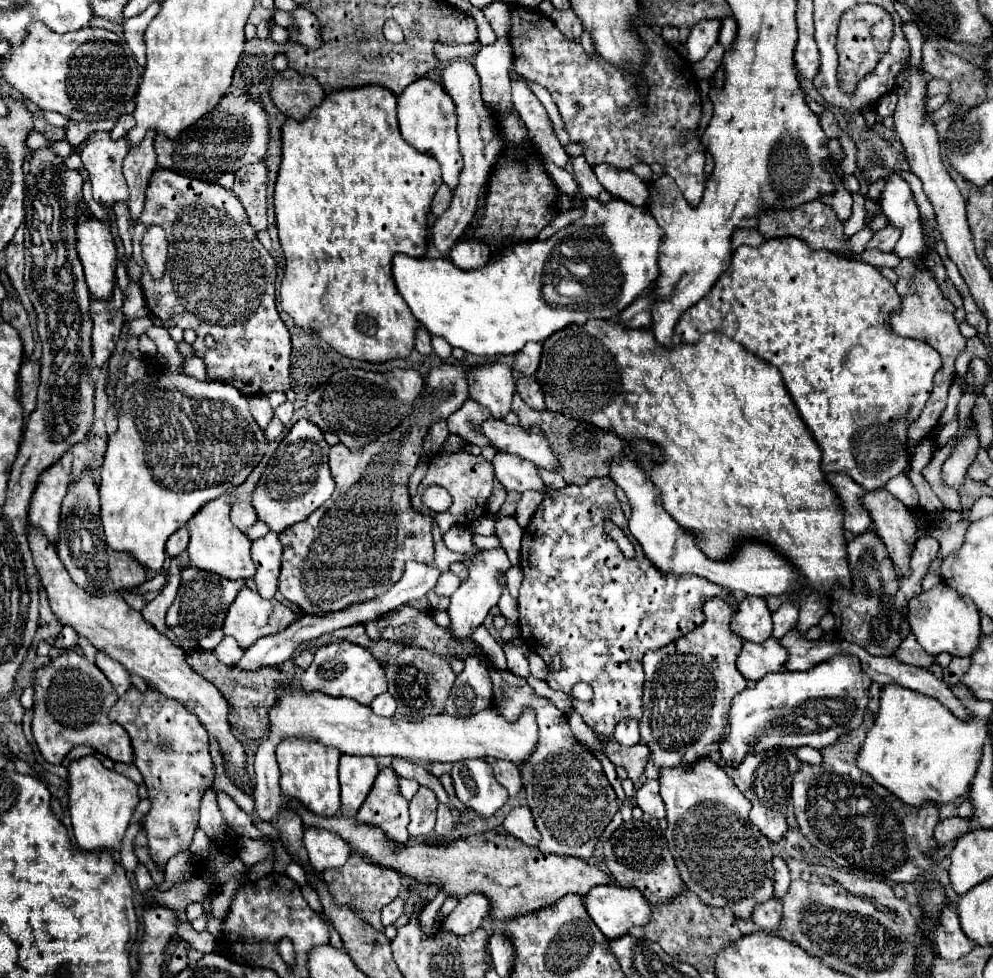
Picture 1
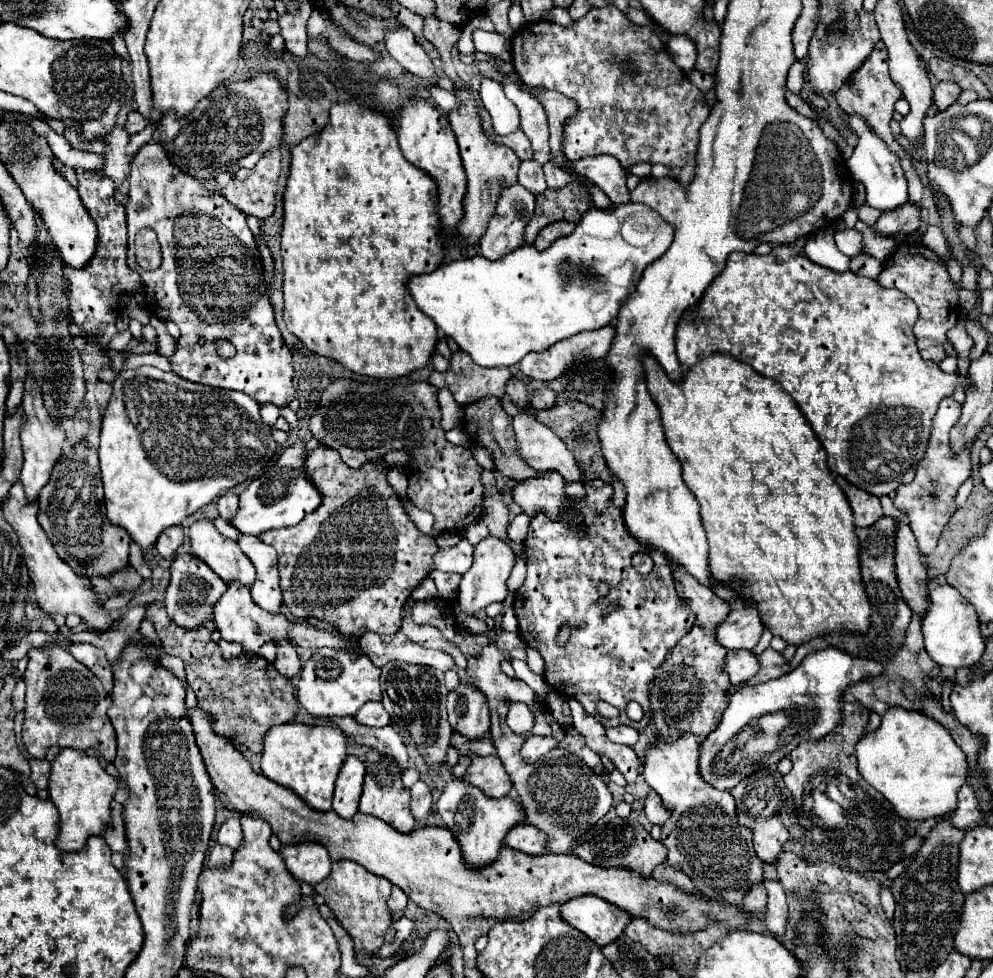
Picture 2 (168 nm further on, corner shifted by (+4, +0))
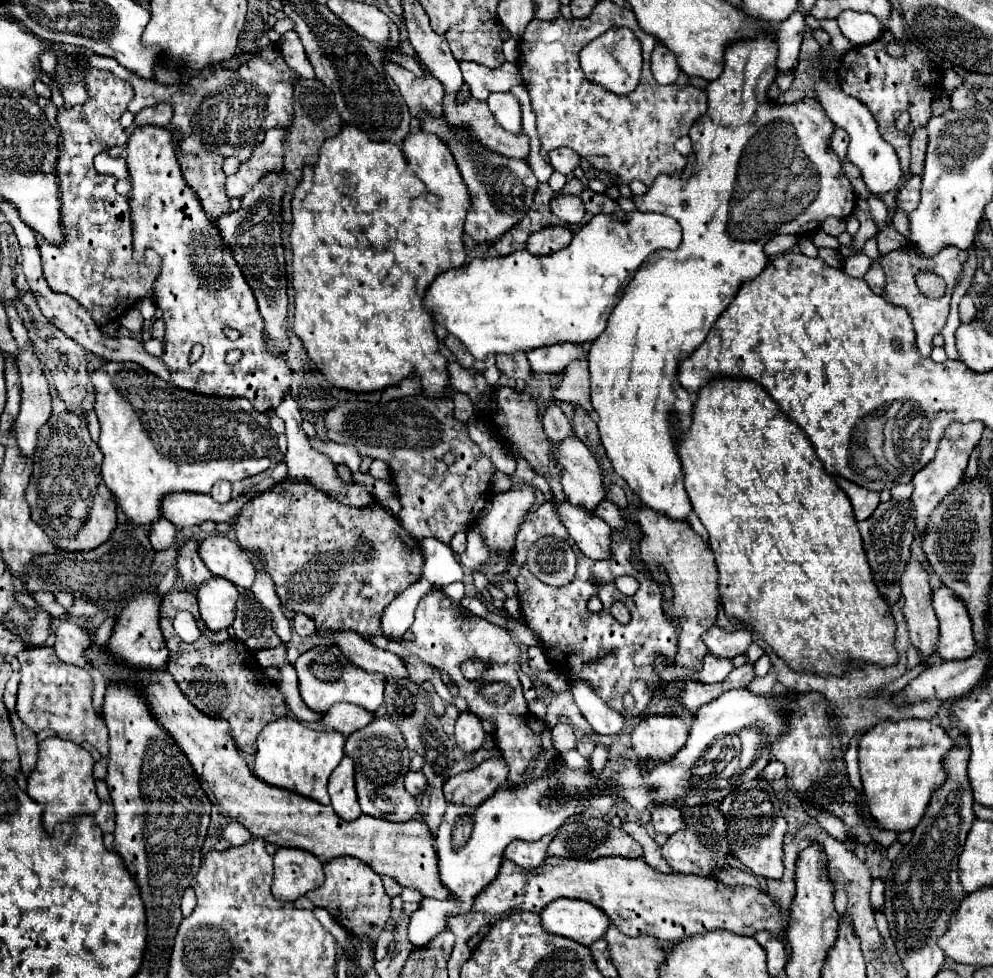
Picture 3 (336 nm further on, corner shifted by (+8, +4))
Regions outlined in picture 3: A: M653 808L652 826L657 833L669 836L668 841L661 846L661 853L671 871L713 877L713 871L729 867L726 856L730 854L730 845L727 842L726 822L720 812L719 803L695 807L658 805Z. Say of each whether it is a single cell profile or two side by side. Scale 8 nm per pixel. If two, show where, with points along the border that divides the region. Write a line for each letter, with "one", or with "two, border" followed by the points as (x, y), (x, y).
A: two, border (678, 806), (686, 826), (669, 837)

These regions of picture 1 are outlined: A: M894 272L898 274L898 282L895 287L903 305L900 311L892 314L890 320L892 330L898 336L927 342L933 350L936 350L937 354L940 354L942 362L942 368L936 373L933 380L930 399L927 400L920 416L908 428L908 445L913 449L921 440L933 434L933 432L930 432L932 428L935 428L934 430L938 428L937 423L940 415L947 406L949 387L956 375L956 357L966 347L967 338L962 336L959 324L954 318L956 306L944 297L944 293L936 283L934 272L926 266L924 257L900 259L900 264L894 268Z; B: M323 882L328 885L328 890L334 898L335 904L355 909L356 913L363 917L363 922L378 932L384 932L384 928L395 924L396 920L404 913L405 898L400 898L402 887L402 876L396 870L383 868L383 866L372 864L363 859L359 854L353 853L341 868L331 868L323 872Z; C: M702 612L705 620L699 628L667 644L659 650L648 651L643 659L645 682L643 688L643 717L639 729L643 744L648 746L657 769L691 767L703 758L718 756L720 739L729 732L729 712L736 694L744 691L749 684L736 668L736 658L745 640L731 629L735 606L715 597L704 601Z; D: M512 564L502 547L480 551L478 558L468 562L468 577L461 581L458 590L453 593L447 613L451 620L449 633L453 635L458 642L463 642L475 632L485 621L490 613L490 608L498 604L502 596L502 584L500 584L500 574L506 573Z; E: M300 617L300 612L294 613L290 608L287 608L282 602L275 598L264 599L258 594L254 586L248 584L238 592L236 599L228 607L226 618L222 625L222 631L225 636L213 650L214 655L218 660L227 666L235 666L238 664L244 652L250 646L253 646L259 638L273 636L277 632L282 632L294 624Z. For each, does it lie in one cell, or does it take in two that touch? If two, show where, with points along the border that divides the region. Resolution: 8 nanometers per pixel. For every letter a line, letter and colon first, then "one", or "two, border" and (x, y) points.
A: one
B: two, border (398, 897), (390, 901), (380, 911), (380, 921), (384, 927)
C: one
D: one
E: two, border (225, 635), (229, 635), (245, 650)

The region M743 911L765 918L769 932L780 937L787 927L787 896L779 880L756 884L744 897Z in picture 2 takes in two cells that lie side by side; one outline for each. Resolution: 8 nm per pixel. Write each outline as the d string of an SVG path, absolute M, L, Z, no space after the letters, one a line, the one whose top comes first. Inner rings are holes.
M777 879L767 880L763 882L763 885L768 895L766 911L763 917L765 918L769 932L780 937L787 930L787 896L784 887Z
M756 884L744 897L743 911L749 915L764 916L767 905L767 891L763 884Z

